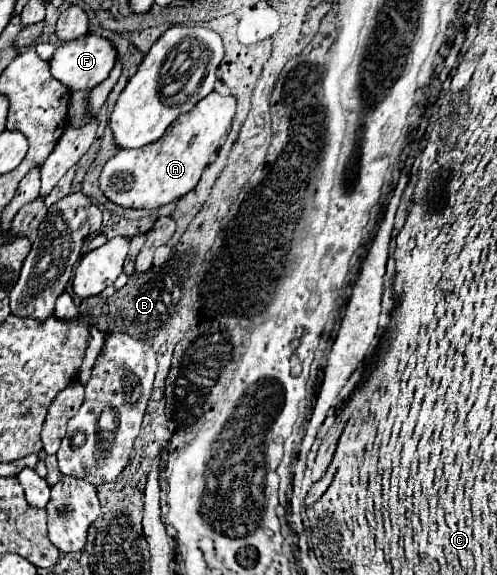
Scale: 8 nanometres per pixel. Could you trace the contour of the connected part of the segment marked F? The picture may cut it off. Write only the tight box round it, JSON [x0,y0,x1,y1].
[50,34,116,92]

